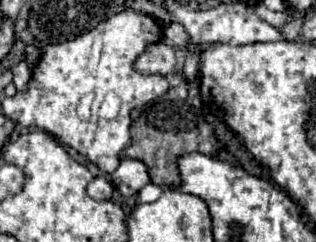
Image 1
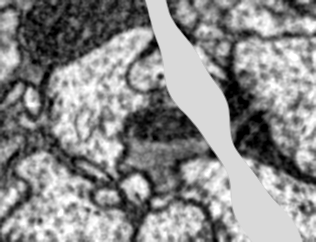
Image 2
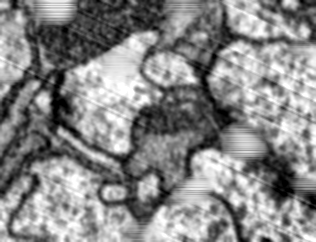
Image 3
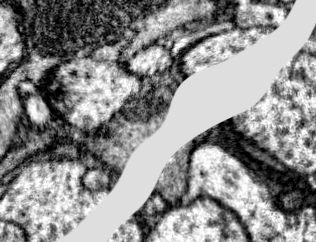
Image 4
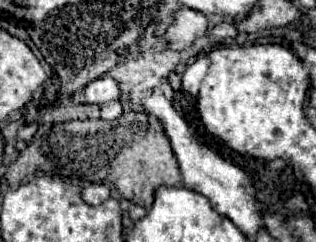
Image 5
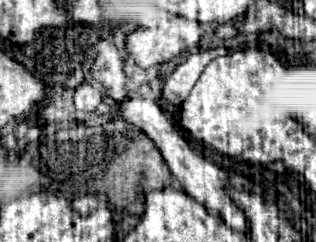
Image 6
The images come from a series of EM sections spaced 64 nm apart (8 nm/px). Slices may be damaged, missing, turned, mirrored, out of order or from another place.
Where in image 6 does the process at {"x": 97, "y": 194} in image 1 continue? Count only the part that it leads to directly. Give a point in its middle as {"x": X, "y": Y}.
{"x": 85, "y": 205}

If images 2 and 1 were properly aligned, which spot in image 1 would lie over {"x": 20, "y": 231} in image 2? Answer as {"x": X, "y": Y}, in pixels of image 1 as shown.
{"x": 9, "y": 217}

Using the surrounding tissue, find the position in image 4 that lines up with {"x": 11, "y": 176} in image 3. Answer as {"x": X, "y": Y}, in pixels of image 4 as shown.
{"x": 6, "y": 171}

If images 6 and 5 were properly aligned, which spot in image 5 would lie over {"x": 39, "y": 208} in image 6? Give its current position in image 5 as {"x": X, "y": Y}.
{"x": 44, "y": 196}

